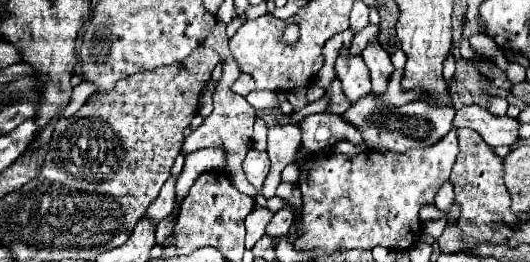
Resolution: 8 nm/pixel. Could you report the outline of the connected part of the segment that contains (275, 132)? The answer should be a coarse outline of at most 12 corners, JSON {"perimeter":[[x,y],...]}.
{"perimeter":[[298,125],[268,129],[270,171],[261,192],[275,196],[282,167],[302,147]]}

